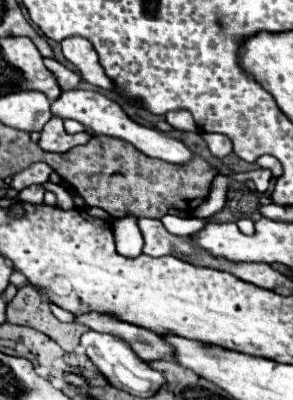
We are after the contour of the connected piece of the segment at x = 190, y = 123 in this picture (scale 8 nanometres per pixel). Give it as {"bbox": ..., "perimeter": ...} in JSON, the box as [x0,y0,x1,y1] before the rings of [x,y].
{"bbox":[165,110,198,132],"perimeter":[[[187,110],[171,111],[165,117],[166,121],[176,130],[185,132],[195,132],[198,130],[191,113],[187,112]]]}

